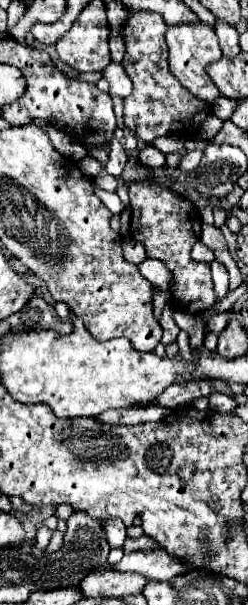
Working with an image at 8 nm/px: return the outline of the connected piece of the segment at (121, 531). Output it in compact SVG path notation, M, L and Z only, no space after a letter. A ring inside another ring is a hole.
M110 518L110 520L100 520L106 532L106 540L110 542L112 548L120 548L123 546L127 538L127 527L118 520L118 518Z

